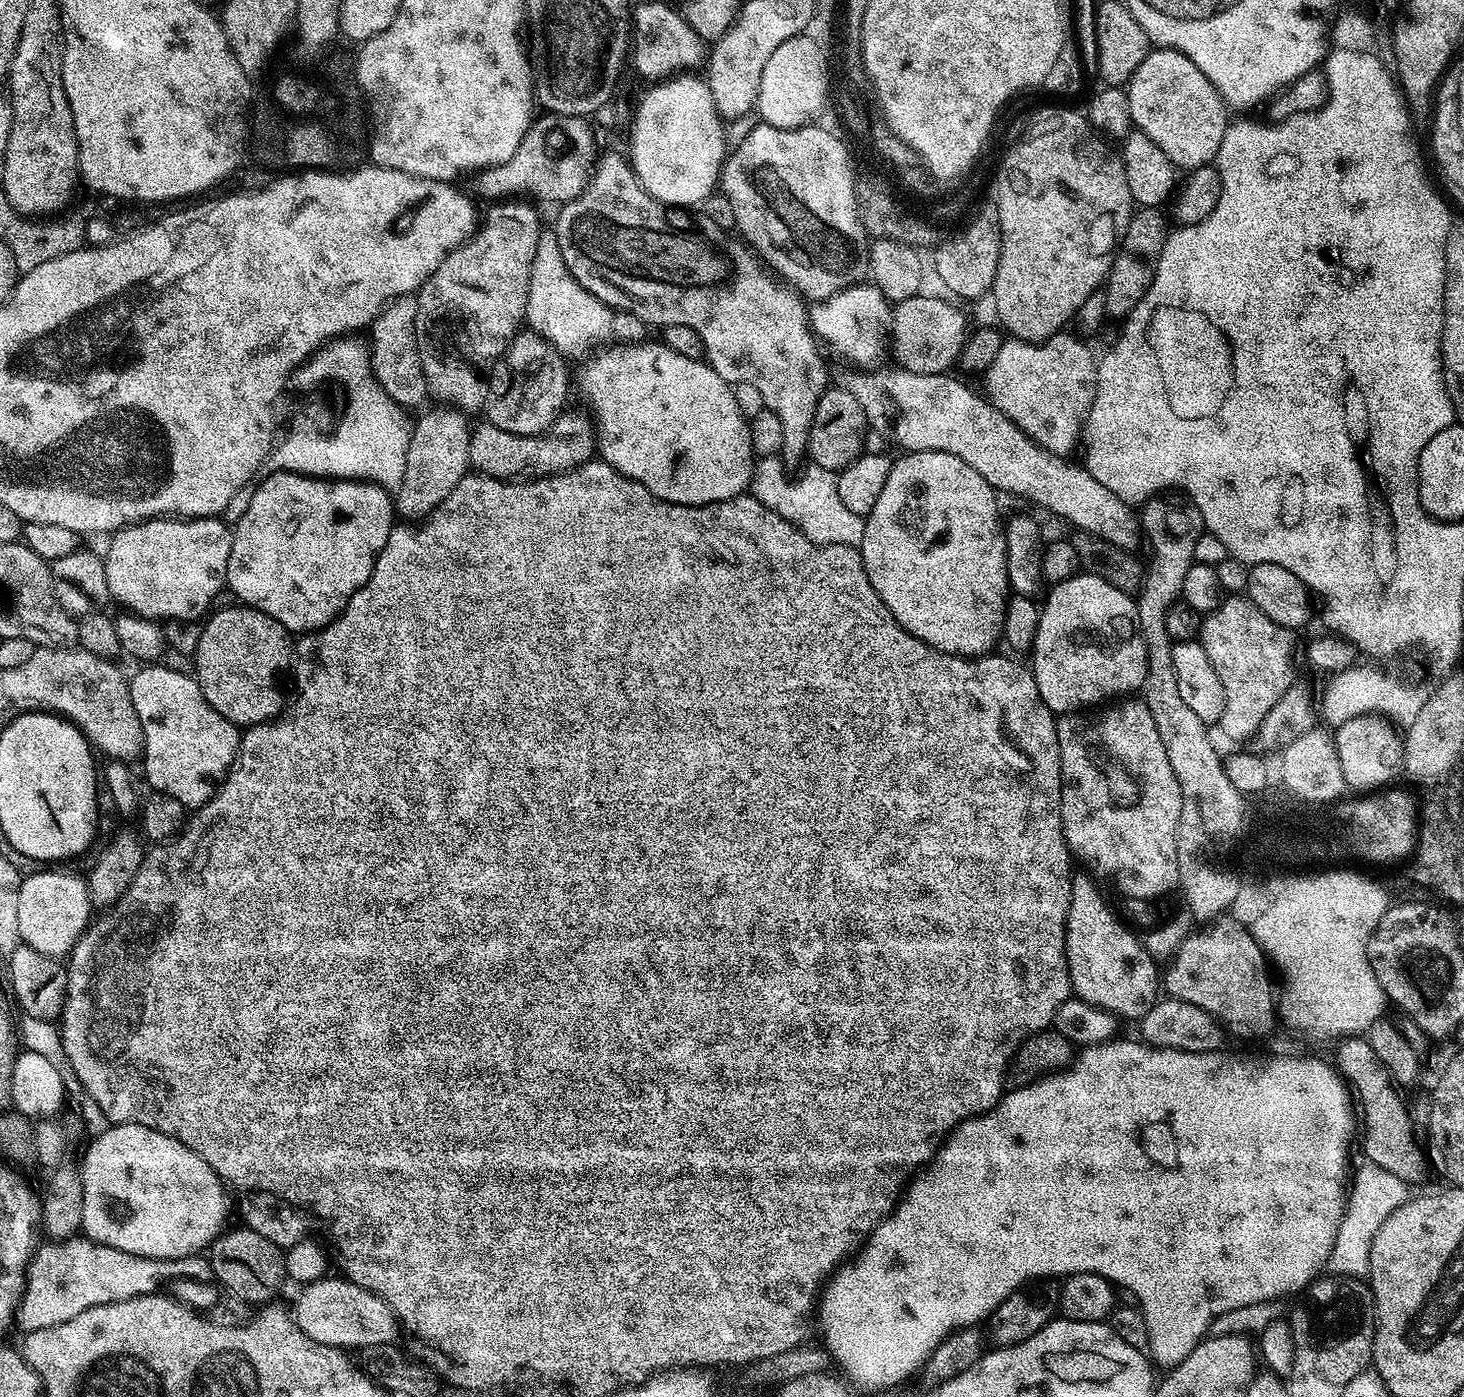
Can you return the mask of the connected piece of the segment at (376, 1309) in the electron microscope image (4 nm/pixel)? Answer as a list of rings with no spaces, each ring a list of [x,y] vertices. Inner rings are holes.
[[[321,1278],[303,1285],[296,1296],[296,1324],[314,1342],[331,1348],[359,1350],[366,1346],[393,1343],[398,1321],[386,1301],[343,1278]],[[353,1348],[353,1349],[352,1349]]]

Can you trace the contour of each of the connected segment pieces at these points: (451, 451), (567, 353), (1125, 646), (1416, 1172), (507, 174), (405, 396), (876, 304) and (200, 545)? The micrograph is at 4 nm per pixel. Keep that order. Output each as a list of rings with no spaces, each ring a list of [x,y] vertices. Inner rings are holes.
[[[436,406],[432,408],[420,421],[411,425],[408,433],[408,449],[406,450],[406,474],[402,478],[402,486],[394,494],[394,508],[404,516],[423,518],[433,512],[441,502],[462,482],[462,478],[470,472],[470,438],[473,425],[468,424],[469,417],[455,406]]]
[[[541,231],[536,261],[532,264],[530,274],[530,290],[526,302],[527,327],[535,330],[540,336],[546,337],[558,349],[560,355],[569,361],[584,359],[587,361],[593,355],[591,352],[595,348],[602,347],[611,338],[614,312],[607,306],[584,308],[590,304],[590,297],[583,290],[568,292],[564,296],[564,280],[571,281],[572,275],[570,270],[566,270],[566,262],[562,262],[562,250],[558,250],[558,238],[555,231]],[[564,300],[576,308],[564,308]]]
[[[1087,574],[1074,575],[1066,582],[1051,585],[1047,591],[1048,597],[1042,600],[1038,634],[1030,649],[1030,667],[1038,694],[1042,694],[1042,702],[1046,702],[1048,709],[1054,714],[1088,710],[1101,702],[1135,693],[1132,692],[1135,688],[1143,689],[1146,646],[1140,633],[1135,599],[1118,590],[1118,586],[1110,586],[1110,582]]]
[[[1344,1038],[1339,1041],[1336,1048],[1335,1067],[1338,1069],[1345,1085],[1350,1089],[1351,1099],[1358,1109],[1358,1120],[1364,1123],[1364,1152],[1367,1163],[1382,1166],[1382,1170],[1390,1170],[1390,1174],[1398,1174],[1405,1182],[1420,1180],[1424,1176],[1424,1164],[1426,1168],[1426,1156],[1416,1145],[1416,1140],[1412,1137],[1412,1116],[1408,1113],[1408,1108],[1404,1105],[1404,1100],[1399,1096],[1397,1085],[1393,1084],[1392,1076],[1382,1066],[1378,1054],[1370,1050],[1367,1039],[1364,1038]]]
[[[556,113],[539,115],[533,119],[513,158],[504,164],[481,168],[467,177],[467,193],[475,199],[486,198],[492,202],[509,197],[506,196],[509,192],[522,192],[526,189],[548,202],[565,204],[572,201],[584,192],[598,155],[591,129],[593,127],[585,117]]]
[[[415,295],[399,296],[391,300],[382,310],[382,314],[372,323],[370,335],[370,353],[372,373],[382,386],[382,390],[401,409],[416,408],[424,399],[429,399],[428,383],[422,370],[420,351],[416,349],[416,315],[418,302]]]
[[[871,282],[852,284],[830,298],[817,301],[809,309],[809,323],[821,343],[838,358],[858,366],[860,370],[877,367],[888,354],[891,335],[892,306]]]
[[[153,518],[141,520],[119,529],[109,540],[112,541],[109,542],[108,552],[106,551],[104,556],[104,569],[111,599],[121,600],[130,607],[127,609],[137,616],[146,616],[157,622],[199,621],[213,607],[211,606],[212,599],[220,591],[222,593],[225,591],[230,546],[232,545],[232,528],[225,524],[223,519]]]

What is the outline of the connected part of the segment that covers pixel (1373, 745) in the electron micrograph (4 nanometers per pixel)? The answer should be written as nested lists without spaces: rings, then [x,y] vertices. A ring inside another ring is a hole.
[[[1374,714],[1359,716],[1342,722],[1335,729],[1334,743],[1338,766],[1341,767],[1345,785],[1351,791],[1353,788],[1356,792],[1364,792],[1360,794],[1372,794],[1391,785],[1391,780],[1396,775],[1401,775],[1404,766],[1404,742],[1384,720],[1387,719]]]

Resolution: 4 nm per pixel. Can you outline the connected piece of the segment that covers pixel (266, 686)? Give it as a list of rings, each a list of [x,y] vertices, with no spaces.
[[[247,606],[235,607],[224,608],[221,612],[213,611],[203,621],[194,657],[194,678],[206,702],[210,702],[210,706],[214,706],[214,710],[218,710],[218,714],[222,714],[222,718],[226,718],[231,724],[264,724],[273,716],[279,716],[282,711],[282,699],[280,700],[280,692],[276,689],[276,675],[283,670],[287,660],[289,663],[290,633],[281,624],[274,622],[270,614],[262,614],[258,609]]]

